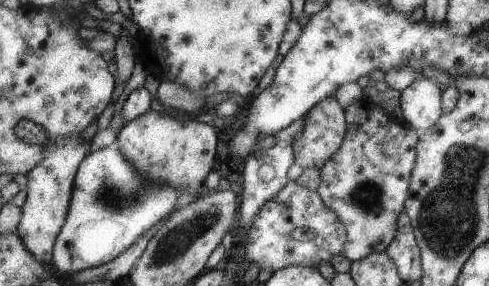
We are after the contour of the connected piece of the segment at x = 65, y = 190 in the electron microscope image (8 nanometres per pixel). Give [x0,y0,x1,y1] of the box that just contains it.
[16,119,92,266]

